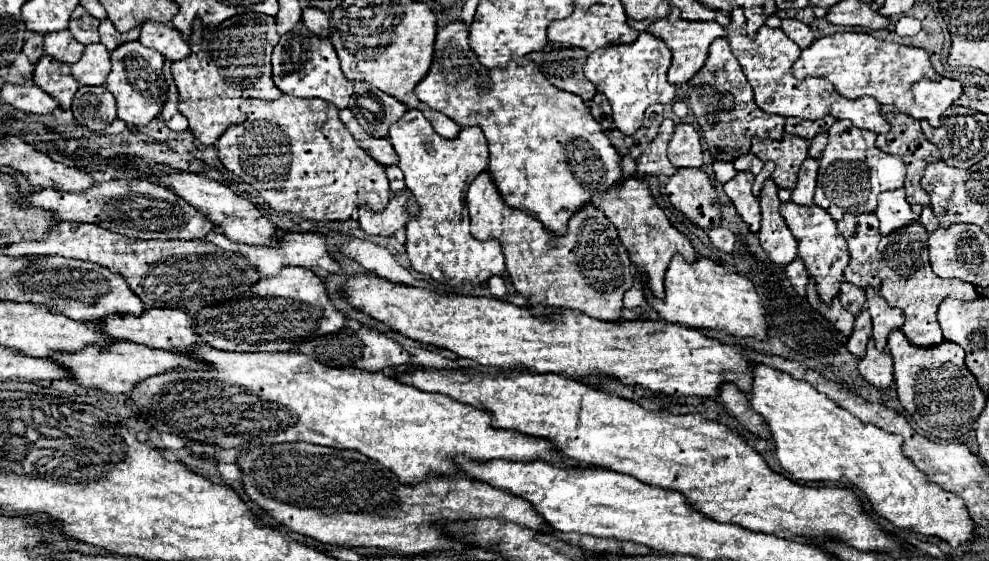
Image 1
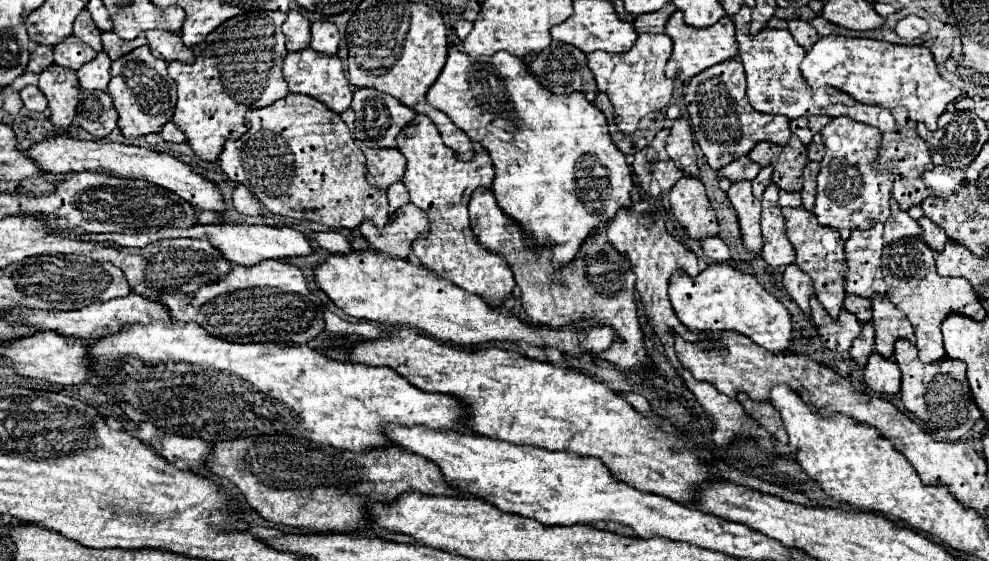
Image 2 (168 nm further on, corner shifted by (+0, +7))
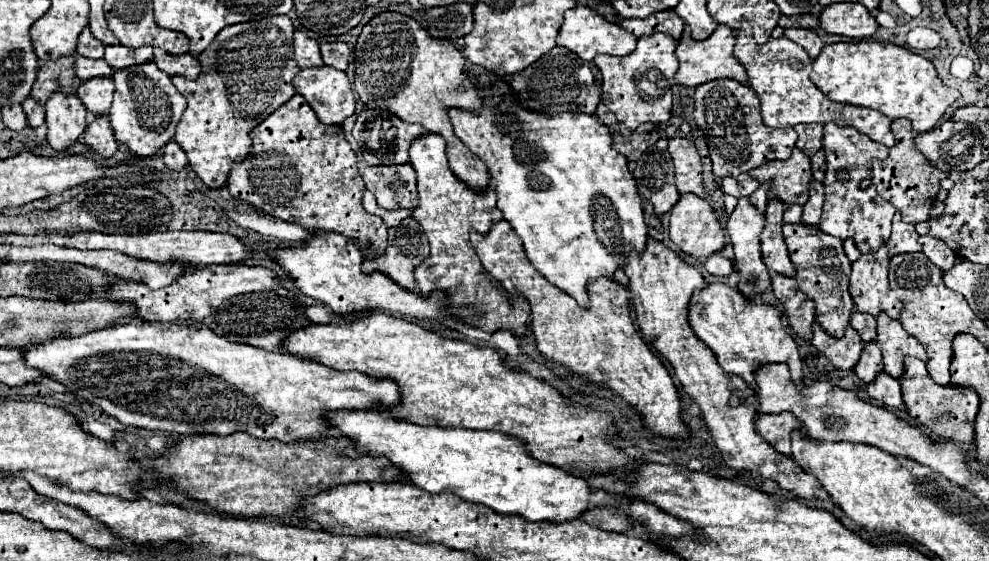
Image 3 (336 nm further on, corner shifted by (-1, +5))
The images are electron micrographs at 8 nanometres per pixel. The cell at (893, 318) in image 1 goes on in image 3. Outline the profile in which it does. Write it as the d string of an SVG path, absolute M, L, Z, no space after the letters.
M887 313L877 315L877 345L883 353L885 373L891 377L903 375L903 357L913 355L921 361L927 361L927 353L923 345L911 337L897 319L891 319Z

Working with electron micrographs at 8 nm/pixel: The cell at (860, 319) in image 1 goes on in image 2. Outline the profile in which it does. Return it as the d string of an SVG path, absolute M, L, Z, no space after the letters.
M864 323L862 333L850 347L850 357L856 361L858 367L864 367L870 353L874 353L874 327L870 323Z

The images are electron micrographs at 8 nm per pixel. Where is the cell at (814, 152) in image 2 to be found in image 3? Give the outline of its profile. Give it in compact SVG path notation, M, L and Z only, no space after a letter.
M819 149L813 157L811 157L811 165L813 165L813 177L817 181L823 181L825 175L825 151Z

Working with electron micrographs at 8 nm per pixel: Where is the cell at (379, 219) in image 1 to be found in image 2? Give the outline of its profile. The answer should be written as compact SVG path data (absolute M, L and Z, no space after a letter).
M408 203L390 217L384 229L374 227L372 221L364 221L360 225L360 231L372 249L388 253L392 257L408 259L412 241L428 233L428 217L422 213L422 209Z

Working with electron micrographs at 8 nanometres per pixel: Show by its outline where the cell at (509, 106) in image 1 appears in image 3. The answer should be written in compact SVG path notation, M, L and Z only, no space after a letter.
M483 71L475 77L475 89L481 97L479 111L463 111L459 107L447 111L455 135L489 167L493 189L497 193L497 207L523 241L531 265L549 283L571 295L581 307L589 307L587 281L601 275L613 277L615 269L625 263L623 259L627 257L627 251L643 251L647 243L643 207L627 159L613 149L609 129L599 123L595 115L545 115L529 111L519 103L511 85L491 71Z

